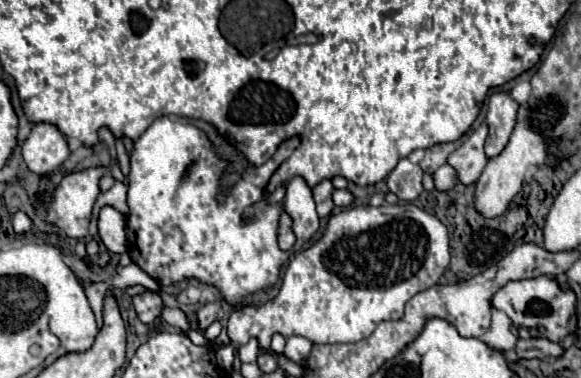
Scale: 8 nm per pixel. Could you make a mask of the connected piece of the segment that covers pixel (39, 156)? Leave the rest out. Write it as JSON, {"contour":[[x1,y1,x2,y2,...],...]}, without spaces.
{"contour":[[39,122,21,144,21,150,29,170,35,174,49,174,71,154,65,134,49,122]]}

